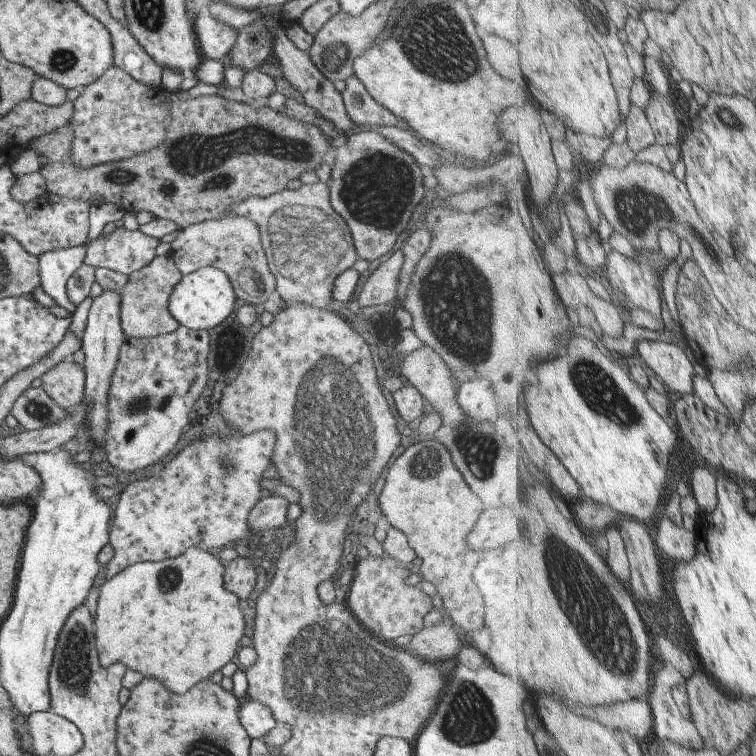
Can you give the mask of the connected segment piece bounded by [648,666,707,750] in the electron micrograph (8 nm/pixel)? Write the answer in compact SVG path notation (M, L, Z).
M664 666L654 679L648 700L653 710L655 731L686 749L706 748L707 743L699 726L684 716L676 703L673 690L680 679L679 673L666 670Z

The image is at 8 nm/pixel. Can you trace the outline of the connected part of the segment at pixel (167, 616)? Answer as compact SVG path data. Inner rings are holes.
M190 547L184 554L158 562L139 562L118 572L100 586L94 619L94 638L102 668L122 662L126 670L136 670L144 678L156 678L182 696L195 684L210 678L230 661L236 660L246 620L240 598L224 586L225 565L220 557Z

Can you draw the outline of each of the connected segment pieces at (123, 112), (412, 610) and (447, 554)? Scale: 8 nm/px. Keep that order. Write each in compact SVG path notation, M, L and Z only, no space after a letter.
M110 67L98 80L84 87L78 98L72 102L73 110L69 123L72 124L74 139L70 146L70 164L74 164L76 168L88 170L92 166L128 160L132 156L144 154L162 144L166 138L168 121L171 118L166 99L168 93L163 87L156 89L144 86L122 68Z
M369 554L353 564L353 578L350 581L350 592L347 594L345 605L351 610L355 619L368 628L368 632L391 643L398 636L420 632L424 626L424 616L432 608L432 599L425 594L420 586L411 586L406 578L411 574L409 566L398 562L390 554L374 558Z
M429 437L418 444L410 445L388 468L386 481L379 496L378 505L374 509L375 515L383 515L394 530L400 530L408 538L408 546L414 550L416 556L422 560L421 576L423 580L436 580L444 566L454 558L454 554L466 554L468 544L466 536L472 532L480 512L482 502L464 482L456 466L452 466L452 458L441 442Z

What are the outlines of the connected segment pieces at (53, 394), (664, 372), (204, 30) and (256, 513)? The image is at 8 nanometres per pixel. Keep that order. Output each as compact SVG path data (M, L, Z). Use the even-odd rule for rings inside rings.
M71 358L64 359L42 376L44 392L65 410L78 406L83 401L86 371Z
M642 340L636 344L646 364L660 376L671 395L696 394L695 363L686 349L668 341Z
M203 11L193 21L192 28L198 38L198 46L201 46L202 56L210 60L224 61L226 54L234 48L238 31L232 26L226 26L218 22L210 13Z
M266 496L258 500L258 504L248 514L248 528L252 532L270 530L278 532L286 524L290 502L282 496Z

